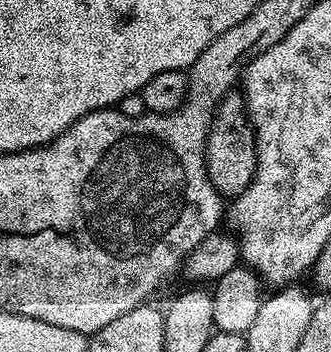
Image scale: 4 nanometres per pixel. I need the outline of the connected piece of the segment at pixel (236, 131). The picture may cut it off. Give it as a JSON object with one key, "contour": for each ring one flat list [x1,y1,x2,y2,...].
{"contour":[[232,88,215,107,215,118,207,133,207,175,221,196,239,195,255,175,255,132,238,89]]}

